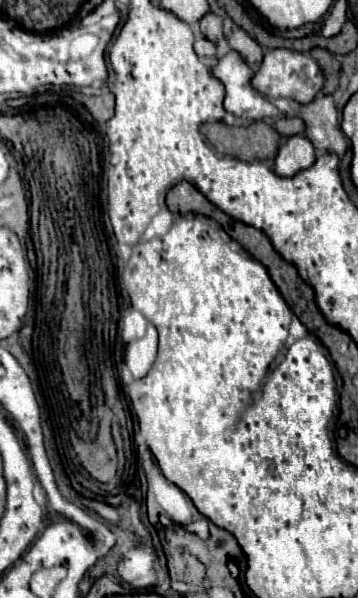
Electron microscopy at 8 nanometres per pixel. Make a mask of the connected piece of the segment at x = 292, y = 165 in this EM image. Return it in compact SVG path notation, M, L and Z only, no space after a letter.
M297 134L281 144L279 154L275 158L275 172L281 176L293 176L299 170L313 166L313 162L315 162L313 144L303 134Z

